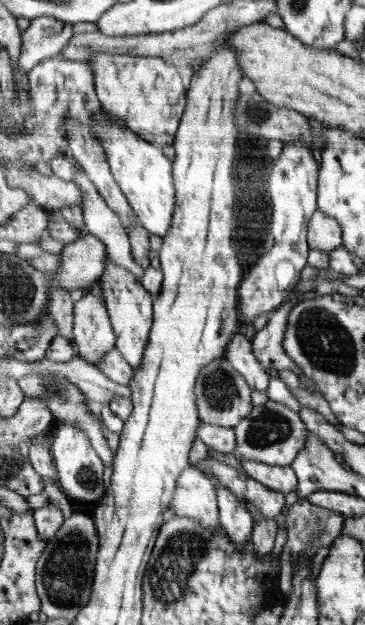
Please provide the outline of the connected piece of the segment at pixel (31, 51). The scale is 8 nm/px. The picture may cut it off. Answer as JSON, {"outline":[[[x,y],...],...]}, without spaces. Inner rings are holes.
{"outline":[[[52,17],[33,19],[21,36],[17,73],[28,73],[38,62],[60,54],[73,38],[73,26]]]}

